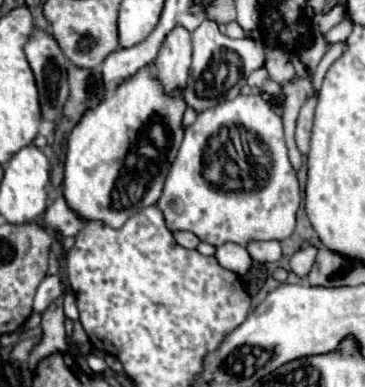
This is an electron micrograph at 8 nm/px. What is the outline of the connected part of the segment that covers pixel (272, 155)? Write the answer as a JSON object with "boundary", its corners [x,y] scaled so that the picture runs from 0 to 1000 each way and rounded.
{"boundary":[[[655,243],[644,258],[556,284],[540,310],[512,331],[430,532],[447,543],[458,589],[468,599],[518,594],[540,605],[545,620],[584,636],[605,636],[616,625],[671,636],[688,620],[792,615],[808,594],[808,553],[819,522],[819,470],[786,408],[770,300],[748,289],[715,248]]]}

